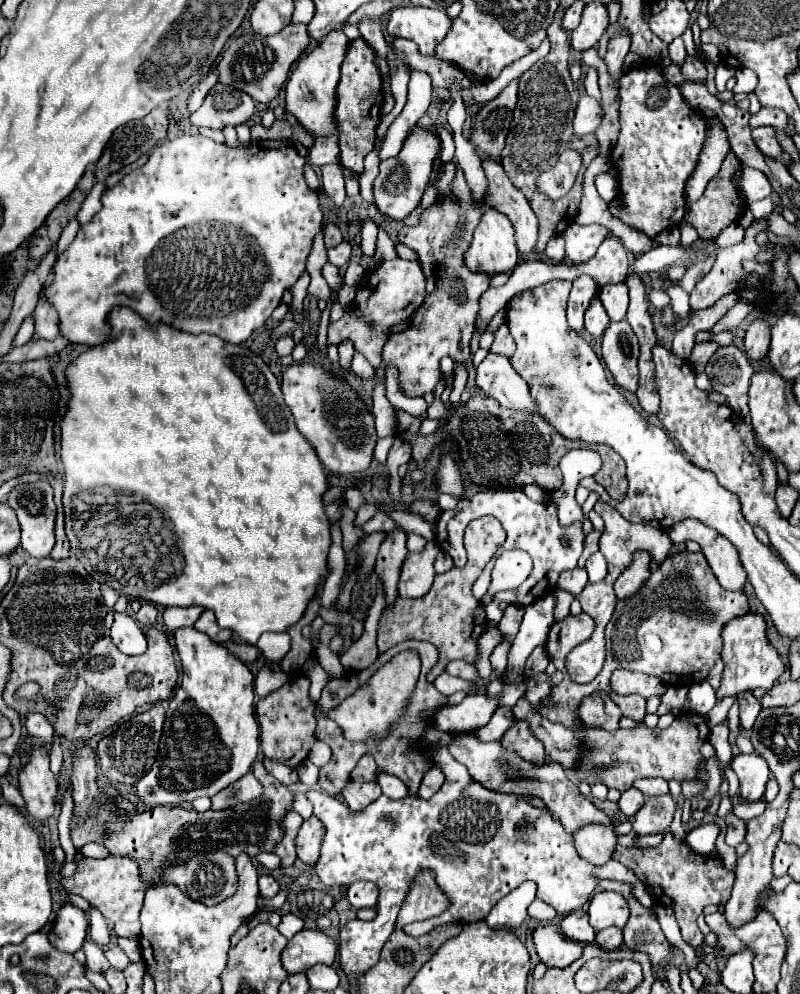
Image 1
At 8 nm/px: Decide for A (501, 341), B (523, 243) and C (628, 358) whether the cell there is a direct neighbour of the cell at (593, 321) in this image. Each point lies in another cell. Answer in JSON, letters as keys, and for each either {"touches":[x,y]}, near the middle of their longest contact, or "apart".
{"A":"apart","B":"apart","C":{"touches":[604,330]}}

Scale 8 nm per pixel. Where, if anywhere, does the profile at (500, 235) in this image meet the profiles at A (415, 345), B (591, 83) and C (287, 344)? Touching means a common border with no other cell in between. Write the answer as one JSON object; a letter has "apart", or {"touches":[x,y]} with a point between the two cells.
{"A":{"touches":[469,247]},"B":"apart","C":"apart"}

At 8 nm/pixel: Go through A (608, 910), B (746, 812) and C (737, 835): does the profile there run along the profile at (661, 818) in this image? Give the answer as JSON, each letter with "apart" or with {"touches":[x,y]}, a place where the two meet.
{"A":"apart","B":"apart","C":"apart"}

